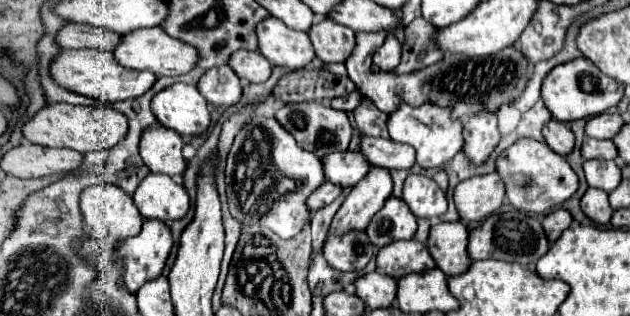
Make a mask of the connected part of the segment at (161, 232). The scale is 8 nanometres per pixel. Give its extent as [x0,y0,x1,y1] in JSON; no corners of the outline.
[118,219,172,293]

